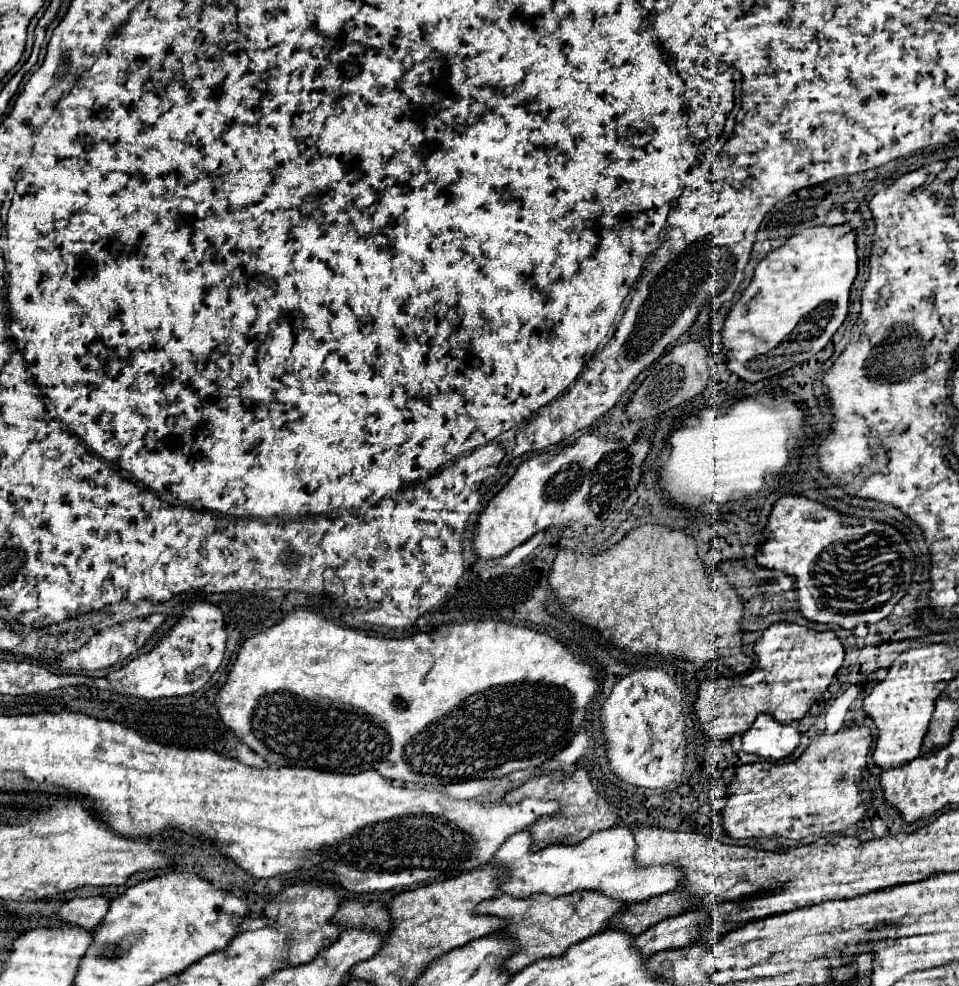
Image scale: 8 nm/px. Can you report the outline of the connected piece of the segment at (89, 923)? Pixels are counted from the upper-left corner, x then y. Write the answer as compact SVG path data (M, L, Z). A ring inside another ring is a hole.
M103 896L73 898L61 906L59 918L69 924L81 926L85 930L95 930L103 922L107 908L109 908L109 900Z

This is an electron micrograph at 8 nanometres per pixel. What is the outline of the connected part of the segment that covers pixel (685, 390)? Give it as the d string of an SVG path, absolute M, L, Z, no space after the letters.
M687 342L673 346L661 360L657 360L651 368L643 384L637 388L637 392L631 396L625 412L629 418L649 418L659 412L665 412L669 408L679 406L681 402L701 394L709 380L711 380L711 368L709 368L709 350L703 342Z

